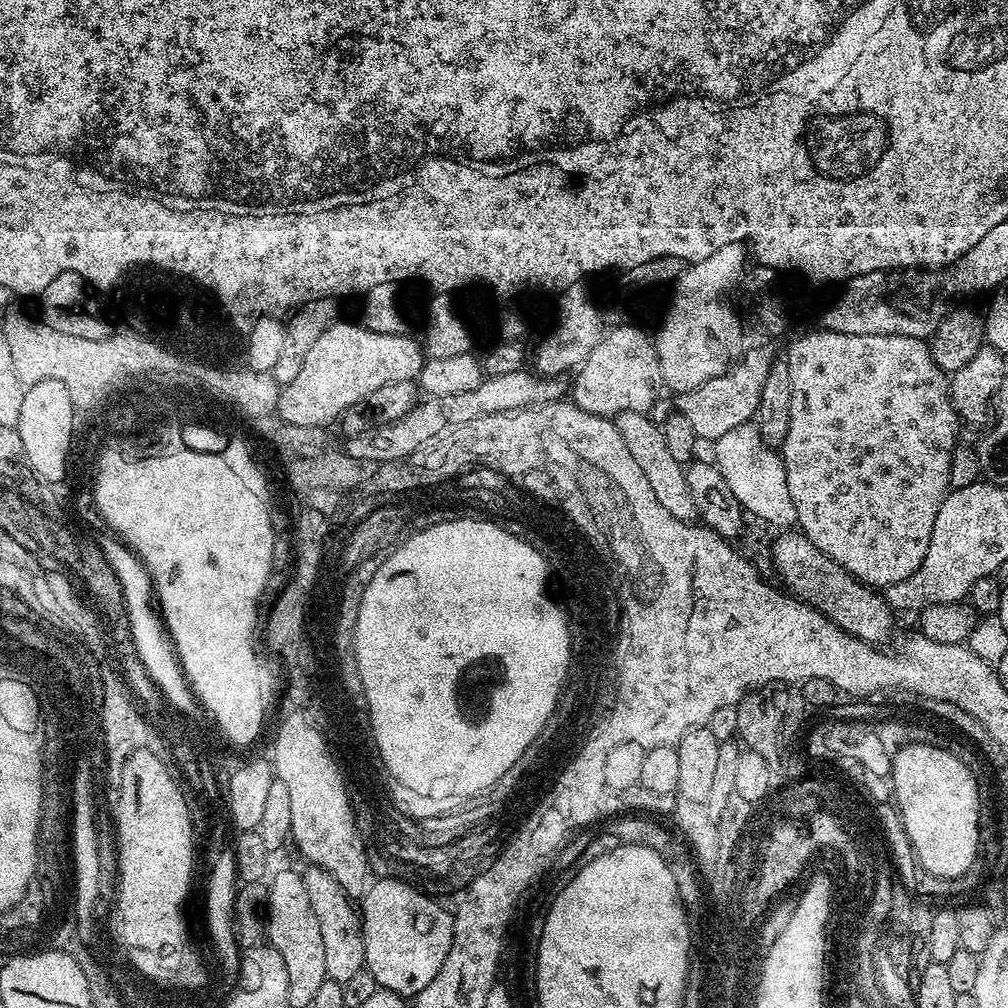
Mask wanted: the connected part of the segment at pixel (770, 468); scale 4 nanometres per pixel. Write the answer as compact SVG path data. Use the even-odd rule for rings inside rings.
M755 423L742 424L722 434L715 440L714 448L714 463L719 468L722 478L726 478L726 486L734 490L734 498L738 498L745 512L765 519L776 530L788 530L796 524L796 511L794 502L790 499L790 486L786 486L784 461L778 455L777 449L765 444Z

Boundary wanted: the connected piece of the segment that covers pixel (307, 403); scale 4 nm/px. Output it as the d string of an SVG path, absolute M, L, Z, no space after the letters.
M341 322L330 326L314 347L310 354L306 354L306 362L302 362L302 371L294 382L283 385L279 389L278 416L284 424L297 424L303 428L319 429L320 424L328 424L339 421L341 416L350 408L355 408L361 402L367 401L372 391L378 390L380 386L387 386L391 383L415 381L421 370L424 369L426 359L425 349L411 335L395 336L394 334L378 334L365 328L363 323L347 324Z

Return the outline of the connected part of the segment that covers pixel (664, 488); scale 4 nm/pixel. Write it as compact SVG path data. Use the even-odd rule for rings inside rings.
M620 412L614 417L614 423L622 442L626 444L626 450L630 450L630 455L634 457L642 474L646 474L646 482L650 482L658 502L662 502L663 508L670 510L670 514L674 514L679 520L695 521L696 507L690 488L686 486L684 468L670 454L663 427L659 423L655 424L650 417L643 412Z

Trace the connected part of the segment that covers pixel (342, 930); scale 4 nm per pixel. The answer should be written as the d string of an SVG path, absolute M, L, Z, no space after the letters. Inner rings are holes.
M308 866L308 869L303 869L302 875L310 906L314 906L314 918L318 918L318 926L322 929L322 946L326 946L326 974L329 980L342 982L358 974L358 970L364 967L364 922L361 909L352 905L355 904L353 897L349 896L345 888L338 886L336 879L325 868Z

